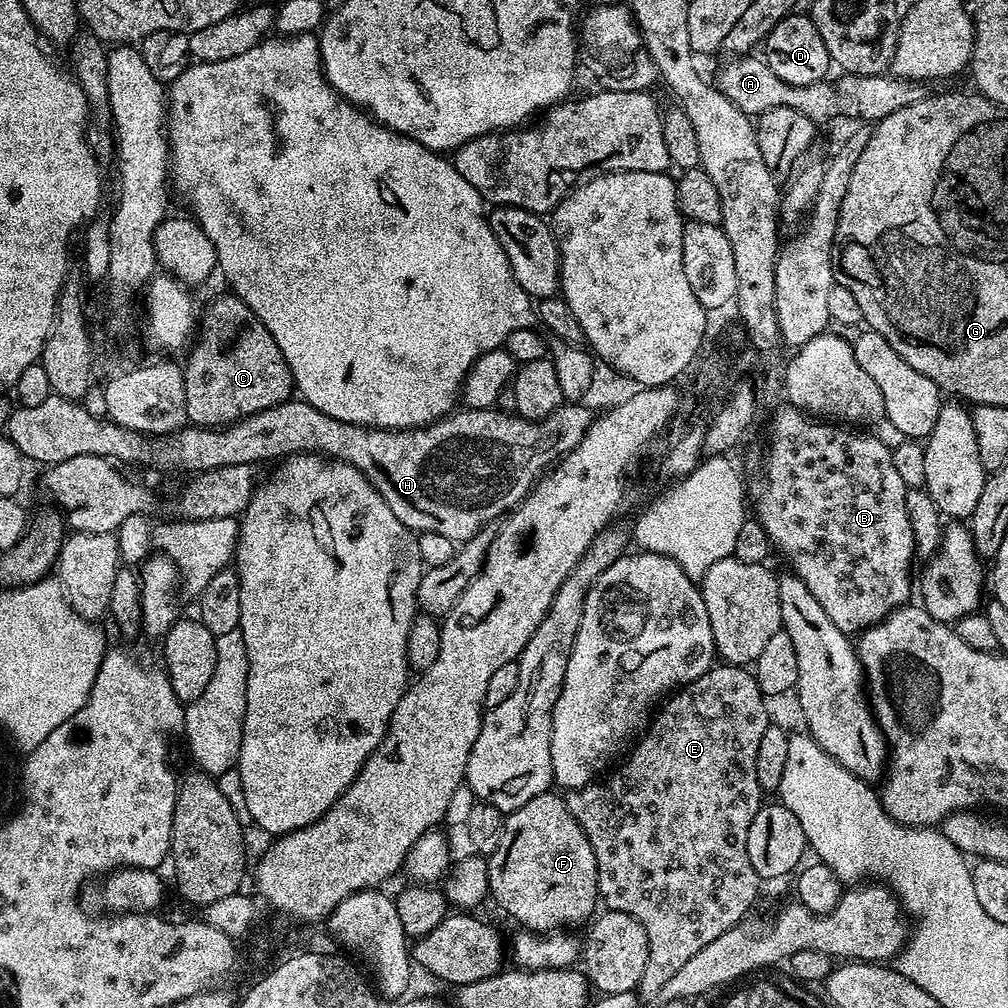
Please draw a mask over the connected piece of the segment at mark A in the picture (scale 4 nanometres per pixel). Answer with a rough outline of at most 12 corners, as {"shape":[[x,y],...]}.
{"shape":[[763,58],[729,59],[714,83],[757,117],[786,106],[818,126],[878,122],[923,100],[918,80],[840,74],[782,82]]}

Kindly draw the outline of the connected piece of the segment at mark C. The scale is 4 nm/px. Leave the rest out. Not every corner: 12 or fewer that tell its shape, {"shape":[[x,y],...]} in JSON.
{"shape":[[234,294],[202,308],[182,364],[187,423],[218,429],[294,392]]}

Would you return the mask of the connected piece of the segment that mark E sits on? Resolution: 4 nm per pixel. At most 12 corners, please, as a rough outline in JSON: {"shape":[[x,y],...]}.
{"shape":[[747,667],[567,793],[638,989],[745,919],[770,723]]}

